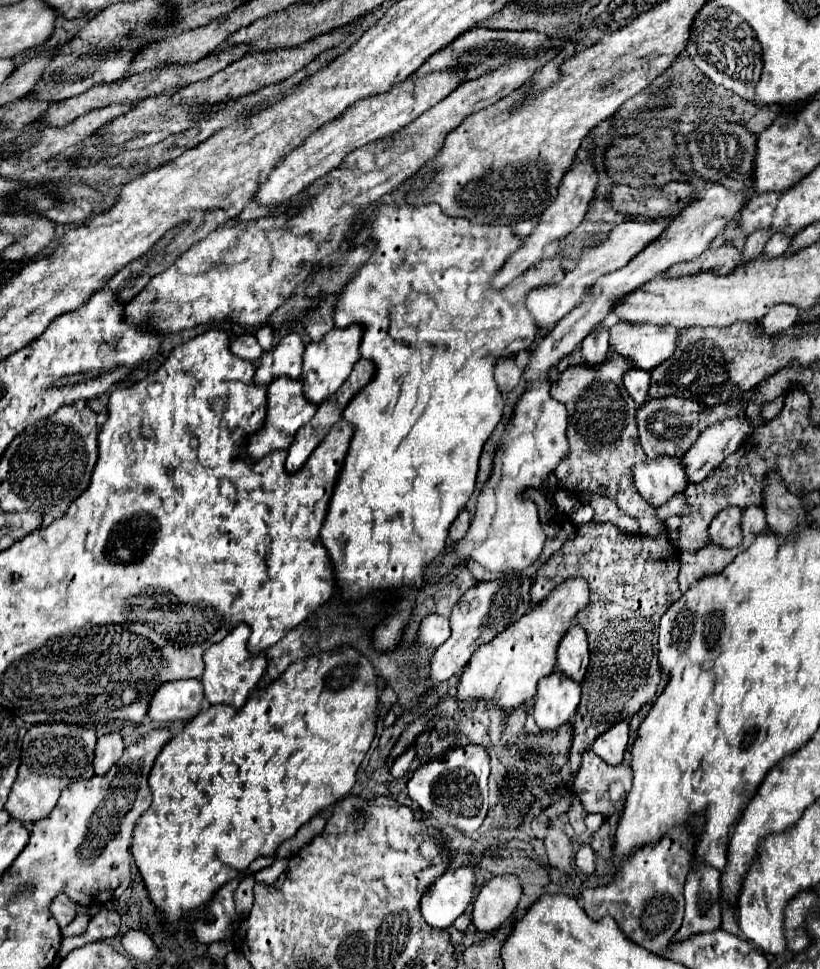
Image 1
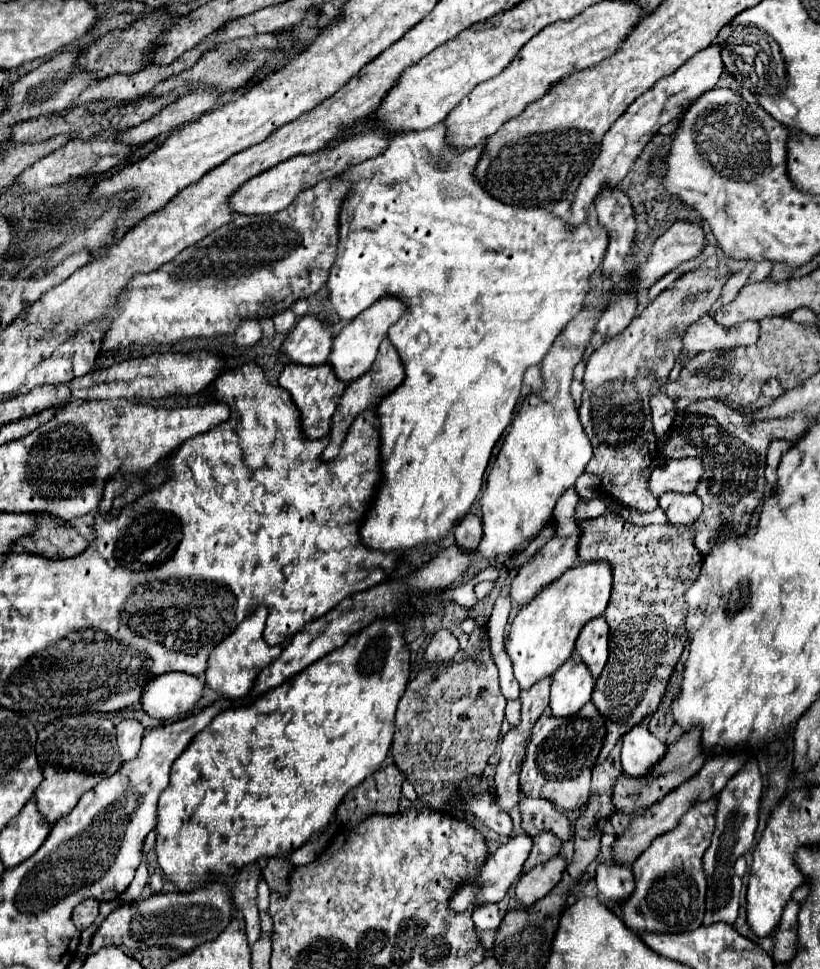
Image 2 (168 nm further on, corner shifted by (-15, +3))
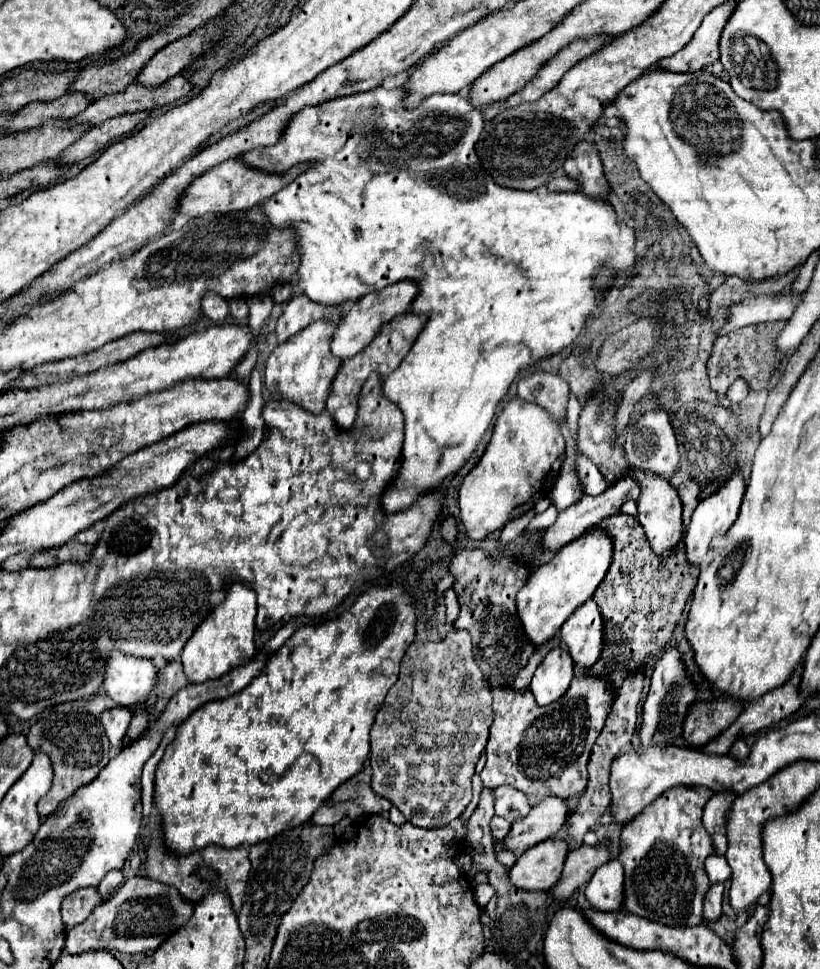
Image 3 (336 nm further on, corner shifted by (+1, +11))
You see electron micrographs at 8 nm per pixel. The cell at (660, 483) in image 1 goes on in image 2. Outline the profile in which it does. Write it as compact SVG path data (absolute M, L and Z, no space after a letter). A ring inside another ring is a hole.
M666 491L660 497L660 509L674 525L690 525L702 513L702 501L694 493Z

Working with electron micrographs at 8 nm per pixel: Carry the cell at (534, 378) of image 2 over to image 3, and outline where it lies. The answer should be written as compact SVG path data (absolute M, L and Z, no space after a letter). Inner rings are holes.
M528 373L518 383L518 395L524 401L540 405L556 423L560 423L566 417L570 385L560 375Z

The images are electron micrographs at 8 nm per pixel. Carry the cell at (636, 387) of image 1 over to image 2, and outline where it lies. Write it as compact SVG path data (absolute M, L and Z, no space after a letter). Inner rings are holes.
M656 387L652 391L652 399L650 399L650 407L652 407L652 423L654 423L654 431L658 441L664 439L664 435L670 431L672 427L672 419L676 415L676 407L672 403L672 399L668 399L664 387Z

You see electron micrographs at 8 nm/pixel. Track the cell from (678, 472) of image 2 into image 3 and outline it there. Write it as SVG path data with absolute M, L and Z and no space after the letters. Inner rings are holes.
M630 475L620 477L620 479L618 479L616 483L612 483L604 493L600 493L600 495L596 495L596 497L584 495L580 501L576 501L576 503L570 505L568 509L560 511L556 523L554 523L550 529L546 529L544 535L542 535L542 547L544 547L544 549L550 549L550 551L562 549L566 543L570 543L572 539L580 537L580 535L582 535L584 531L588 531L590 527L598 525L600 519L606 519L608 515L616 515L616 513L620 511L620 507L622 507L624 501L628 501L628 499L637 501L638 495L640 495L640 489L636 487L636 481L630 479Z

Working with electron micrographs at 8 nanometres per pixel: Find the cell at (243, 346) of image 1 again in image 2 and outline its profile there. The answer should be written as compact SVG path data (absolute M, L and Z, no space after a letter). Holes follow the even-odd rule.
M244 323L244 327L240 327L240 331L236 331L234 335L234 341L240 347L252 347L260 343L260 339L262 339L260 323Z

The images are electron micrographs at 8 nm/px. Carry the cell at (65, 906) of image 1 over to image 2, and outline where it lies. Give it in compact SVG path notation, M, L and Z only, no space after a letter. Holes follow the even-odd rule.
M86 899L86 901L78 903L78 905L74 907L74 911L72 911L72 921L74 921L74 925L76 925L80 931L84 931L84 929L98 917L98 907L100 907L100 903L98 903L96 899Z

